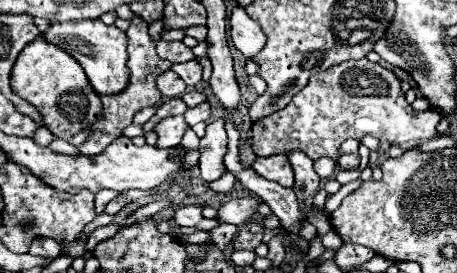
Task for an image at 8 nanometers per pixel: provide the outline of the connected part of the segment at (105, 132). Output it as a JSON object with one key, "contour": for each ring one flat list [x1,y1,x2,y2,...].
{"contour":[[134,17,130,21,130,29,126,31,126,35,128,35,128,69,130,69,128,85,120,93,100,95,102,119,92,123,88,139,82,145,78,145,78,151,82,155,100,155,114,139,118,139,122,135,124,127,128,127,132,123,136,111,140,111,142,107,148,107,148,105,160,105,162,103,162,95,156,87,156,77,160,73,164,73,166,69,170,69,170,63,164,63,164,59,160,59,156,55,156,47,154,47,156,43,148,35,148,25,140,17]]}

